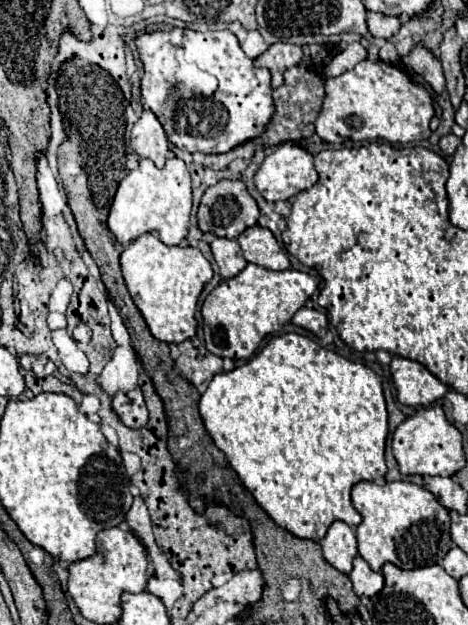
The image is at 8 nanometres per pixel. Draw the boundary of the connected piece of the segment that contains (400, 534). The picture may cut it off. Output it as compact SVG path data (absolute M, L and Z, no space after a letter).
M360 481L352 489L352 503L362 515L362 523L356 529L358 553L374 571L380 571L384 563L392 563L400 569L440 565L450 551L450 513L426 487L410 481L386 485Z

